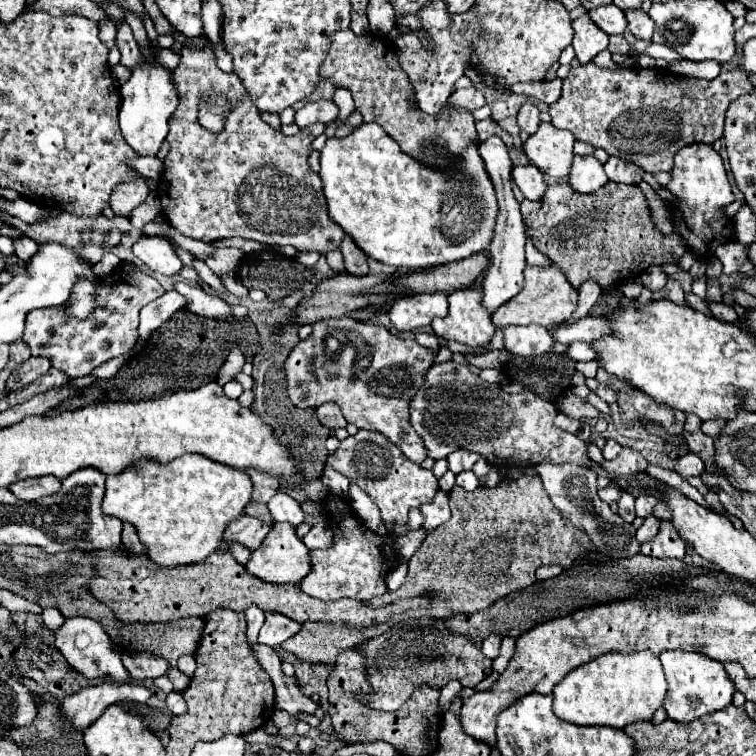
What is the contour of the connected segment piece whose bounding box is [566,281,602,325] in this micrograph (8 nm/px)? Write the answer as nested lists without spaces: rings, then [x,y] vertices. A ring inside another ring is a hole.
[[[586,281],[586,283],[582,283],[580,289],[578,289],[578,307],[576,307],[576,311],[572,313],[572,317],[566,321],[566,325],[578,321],[580,317],[586,317],[588,311],[592,309],[592,305],[596,303],[596,299],[600,297],[600,293],[602,293],[602,289],[598,287],[596,281]]]

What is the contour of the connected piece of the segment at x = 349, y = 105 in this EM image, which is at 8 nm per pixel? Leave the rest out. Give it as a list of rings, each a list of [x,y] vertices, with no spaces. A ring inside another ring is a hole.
[[[336,89],[334,91],[334,99],[336,99],[336,105],[340,109],[340,113],[338,113],[338,117],[334,121],[342,123],[342,121],[346,121],[354,113],[354,101],[352,101],[350,91],[346,91],[346,89]]]

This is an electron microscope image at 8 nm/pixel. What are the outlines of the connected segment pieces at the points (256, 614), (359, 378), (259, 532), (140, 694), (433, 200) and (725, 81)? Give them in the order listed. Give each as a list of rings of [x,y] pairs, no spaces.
[[[252,605],[252,607],[248,607],[244,613],[246,613],[246,623],[248,623],[246,641],[248,641],[250,645],[254,645],[260,629],[262,629],[262,625],[264,625],[264,611]]]
[[[350,317],[318,321],[312,335],[300,341],[284,363],[288,397],[302,409],[336,403],[348,423],[386,435],[410,461],[422,463],[426,449],[410,427],[410,401],[422,387],[434,357],[436,351],[418,345],[414,339],[400,339],[380,325],[360,323]]]
[[[242,513],[240,517],[236,517],[236,521],[230,521],[230,525],[226,525],[226,533],[224,533],[224,543],[240,543],[246,549],[254,551],[260,547],[260,543],[264,541],[264,537],[268,535],[268,531],[272,529],[272,523],[262,523],[256,517],[250,517],[246,513]]]
[[[100,683],[92,687],[84,687],[84,691],[78,691],[78,695],[70,695],[62,701],[62,713],[68,717],[68,721],[83,731],[96,721],[104,709],[118,701],[134,701],[134,703],[146,703],[150,699],[152,691],[140,683]]]
[[[368,123],[356,127],[354,133],[344,139],[332,137],[326,141],[324,149],[320,151],[318,175],[322,179],[322,191],[326,197],[330,219],[340,225],[344,235],[356,241],[356,245],[368,257],[384,265],[408,271],[428,269],[486,251],[492,241],[498,205],[492,181],[488,179],[484,161],[474,145],[464,151],[460,167],[438,171],[432,167],[424,167],[402,153],[396,141],[390,139],[390,135],[378,123]]]
[[[594,63],[580,65],[570,69],[568,77],[562,81],[562,95],[560,99],[550,105],[550,117],[552,123],[558,129],[568,129],[574,133],[578,141],[584,141],[596,149],[604,149],[608,155],[624,159],[628,163],[638,165],[646,173],[658,173],[658,171],[670,171],[672,159],[678,149],[690,145],[690,143],[714,143],[722,137],[724,129],[724,113],[728,105],[738,99],[742,93],[750,93],[754,87],[748,81],[746,73],[734,69],[734,71],[722,71],[716,79],[694,79],[676,75],[668,69],[604,69]]]

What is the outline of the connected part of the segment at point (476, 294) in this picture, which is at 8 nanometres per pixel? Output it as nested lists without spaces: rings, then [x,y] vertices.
[[[458,289],[448,295],[450,313],[444,319],[434,319],[432,329],[446,341],[458,341],[468,347],[486,345],[496,327],[490,321],[490,313],[482,305],[482,289]]]

